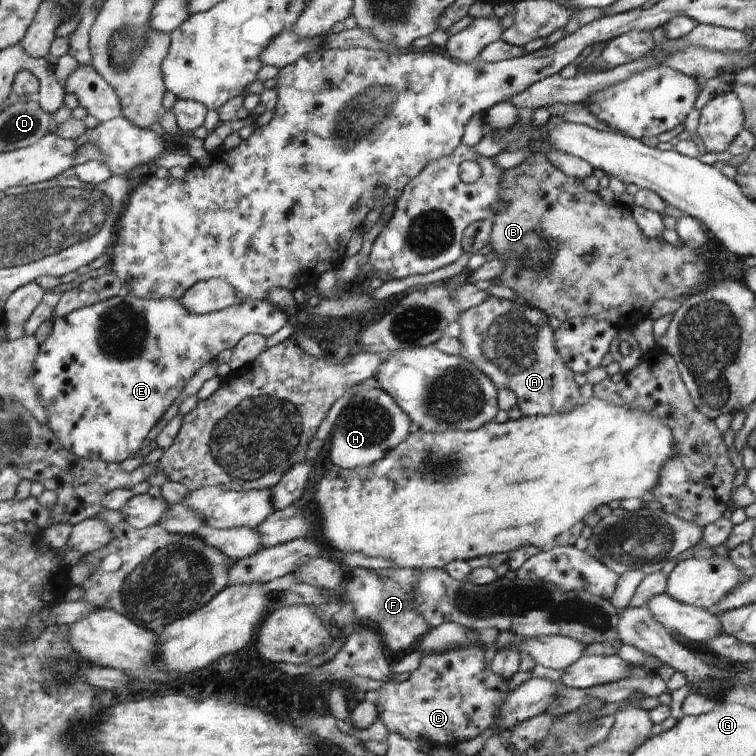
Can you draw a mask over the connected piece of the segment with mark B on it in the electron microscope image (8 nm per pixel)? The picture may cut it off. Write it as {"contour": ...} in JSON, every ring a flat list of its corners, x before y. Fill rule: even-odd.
{"contour":[[533,152,530,156,526,157,526,160,522,160,518,166,514,166,514,168,508,169,504,171,503,174,503,182,502,182,502,206,499,207,498,214,494,215,492,218,492,234,490,234,490,246,492,247,492,252,494,252,495,258,498,260,504,261,504,270,503,274,499,276,498,283,502,286,506,286,511,290,514,290,518,296,521,296,526,300,526,304,536,307,540,309,542,312,546,313,547,316,556,316,560,321,564,322,570,319,580,318,580,317,592,317,592,318,599,318,602,320,606,320,606,322,610,322,612,326,615,326,617,329,627,329,632,330,634,327,638,326,639,323,642,323,644,318,648,316,648,312,650,312,650,306,658,300,658,298,670,298,670,300,680,301,684,298,684,294,690,294,692,292,692,288,702,280,702,272,706,270,706,262,700,258,700,254,696,254,696,252,704,252,704,250,696,250,696,248,688,248,688,244,684,244,682,240,681,245,673,246,672,244,664,241,660,238,651,238,646,235,646,233,639,227,639,223,635,220,634,214,630,211,630,207,626,206,625,204,620,204,618,202,614,202,610,205,604,204,602,202,602,198,598,196,596,192,588,191,584,188,584,184,582,184,581,180,578,178,572,178,572,176,566,176,562,174,558,168,554,168,552,163,548,160,547,155,542,154,541,152],[584,254,589,254,592,256,592,260,590,262,584,261]]}

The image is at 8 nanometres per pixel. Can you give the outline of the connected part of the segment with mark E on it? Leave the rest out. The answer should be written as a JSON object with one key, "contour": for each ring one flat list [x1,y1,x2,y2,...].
{"contour":[[132,295,115,296,111,299,106,299,93,305,76,309,62,318,53,318,52,332,46,340,40,345,39,354,36,355,34,364,34,378,32,384,39,392,40,400,43,400,44,408,47,408,48,425,50,430,54,431,56,438,62,448,70,450,74,456,78,458,90,458,90,460,105,460,109,463,121,463,126,458,138,455,138,450,142,448,148,432,152,430,152,426,160,420,160,416,168,410,168,406,174,402,174,398,180,394,180,390,186,386,186,382,204,366,213,359,216,359,218,354,226,348,232,349,243,336,248,333,258,333,266,338,278,332,290,319,274,304,265,300,246,300,246,302,238,301,228,308,211,312,208,314,192,314,180,304,179,300,174,298,164,298,164,300,146,300,146,298,136,298]]}

